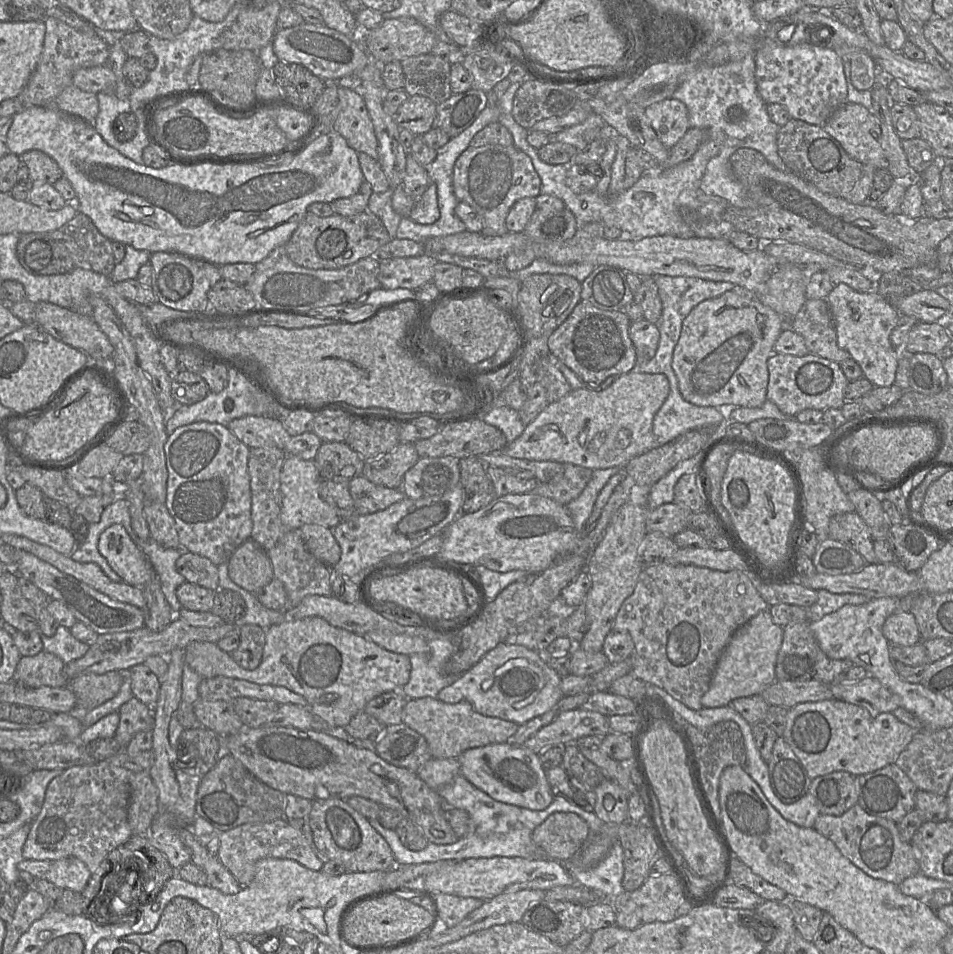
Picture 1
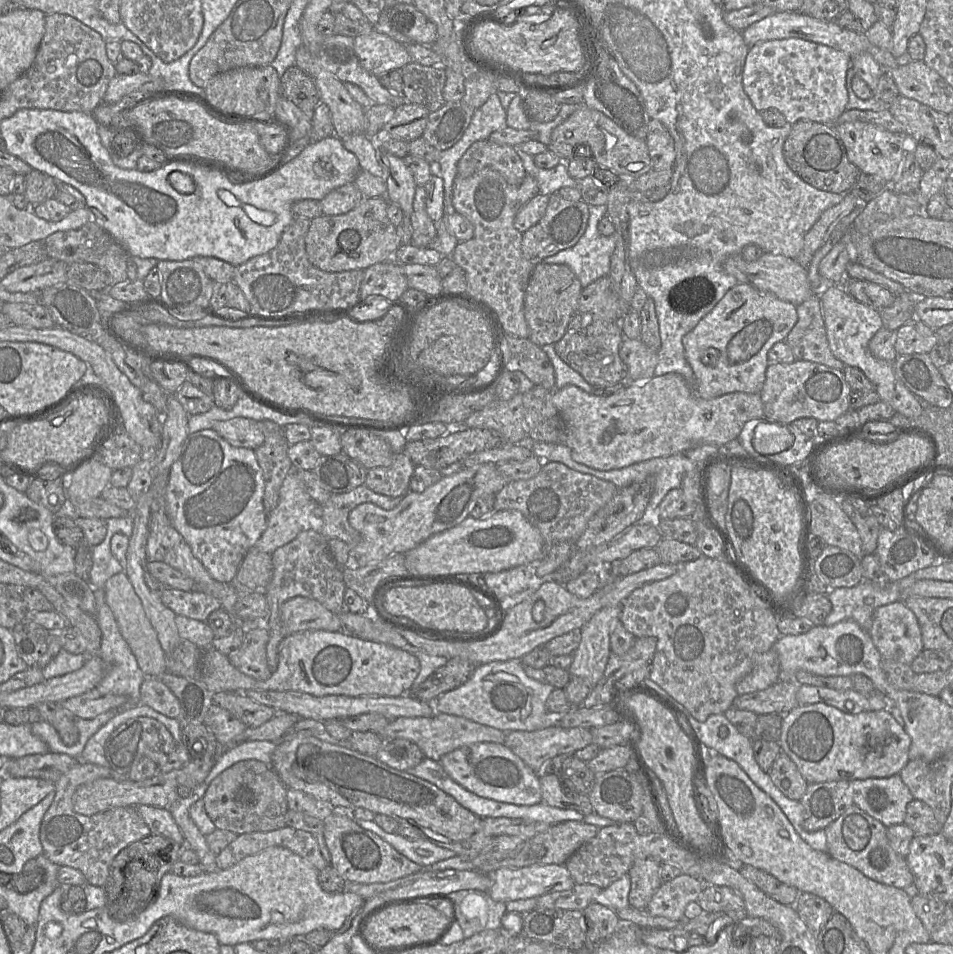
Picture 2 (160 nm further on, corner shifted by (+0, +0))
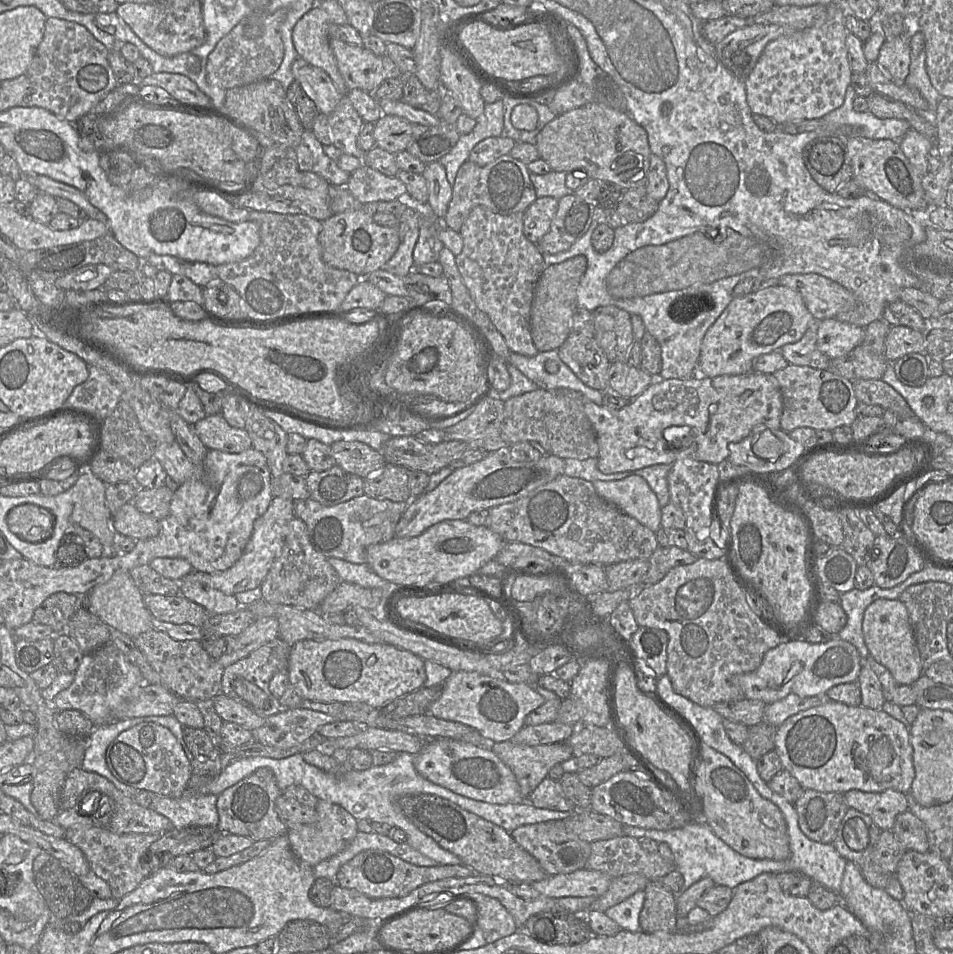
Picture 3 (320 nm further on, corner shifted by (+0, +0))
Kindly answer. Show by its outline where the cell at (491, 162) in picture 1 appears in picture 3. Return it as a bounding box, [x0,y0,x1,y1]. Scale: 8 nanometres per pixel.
[455,206,547,357]

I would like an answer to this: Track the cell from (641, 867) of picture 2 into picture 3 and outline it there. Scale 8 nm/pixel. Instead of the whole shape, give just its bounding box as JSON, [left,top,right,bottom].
[639,880,677,932]

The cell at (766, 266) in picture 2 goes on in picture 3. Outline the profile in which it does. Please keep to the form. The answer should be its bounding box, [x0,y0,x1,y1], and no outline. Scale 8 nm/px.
[777,273,856,320]

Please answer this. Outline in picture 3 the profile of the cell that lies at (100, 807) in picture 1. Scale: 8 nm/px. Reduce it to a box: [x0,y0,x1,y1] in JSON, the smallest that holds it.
[64,826,162,900]

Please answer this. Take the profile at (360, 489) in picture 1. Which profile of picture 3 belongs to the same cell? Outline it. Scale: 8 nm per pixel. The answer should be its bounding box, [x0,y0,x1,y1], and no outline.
[293,494,407,564]

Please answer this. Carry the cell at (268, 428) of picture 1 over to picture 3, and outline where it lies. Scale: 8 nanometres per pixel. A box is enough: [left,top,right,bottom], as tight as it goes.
[194,413,252,454]

